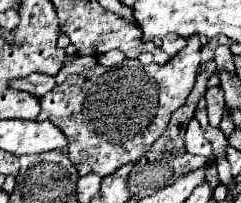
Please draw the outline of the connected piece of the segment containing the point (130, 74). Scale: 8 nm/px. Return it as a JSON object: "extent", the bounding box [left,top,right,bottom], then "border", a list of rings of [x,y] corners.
{"extent":[37,36,201,178],"border":[[[191,36],[187,46],[165,66],[155,62],[139,68],[105,68],[97,64],[83,74],[69,76],[63,84],[41,96],[37,120],[53,122],[67,138],[67,154],[79,176],[95,172],[105,178],[123,164],[139,160],[165,132],[171,114],[181,108],[193,90],[197,66],[201,62],[199,36]]]}

